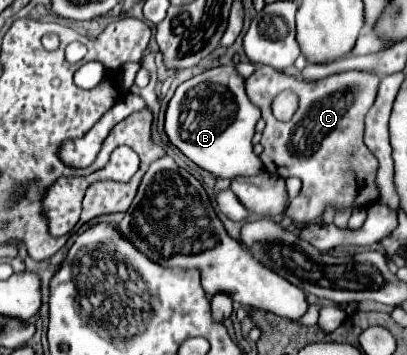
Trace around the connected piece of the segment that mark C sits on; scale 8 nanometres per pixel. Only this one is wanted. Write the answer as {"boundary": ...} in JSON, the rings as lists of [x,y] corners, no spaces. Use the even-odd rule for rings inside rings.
{"boundary":[[[257,66],[245,80],[247,96],[259,106],[265,120],[263,152],[259,154],[263,168],[281,178],[301,180],[301,192],[285,211],[293,222],[313,222],[323,214],[325,206],[363,208],[377,198],[377,160],[363,144],[363,118],[375,100],[377,86],[379,78],[363,72],[341,72],[317,82],[301,82],[299,76],[283,74],[269,66]],[[283,90],[299,96],[299,108],[289,122],[279,122],[271,112],[273,98]]]}

